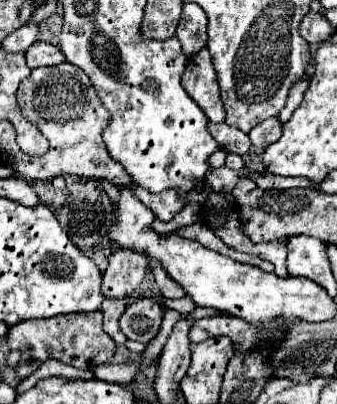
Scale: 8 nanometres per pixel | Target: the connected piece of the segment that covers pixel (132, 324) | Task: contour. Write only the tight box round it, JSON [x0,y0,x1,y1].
[119,298,163,344]

